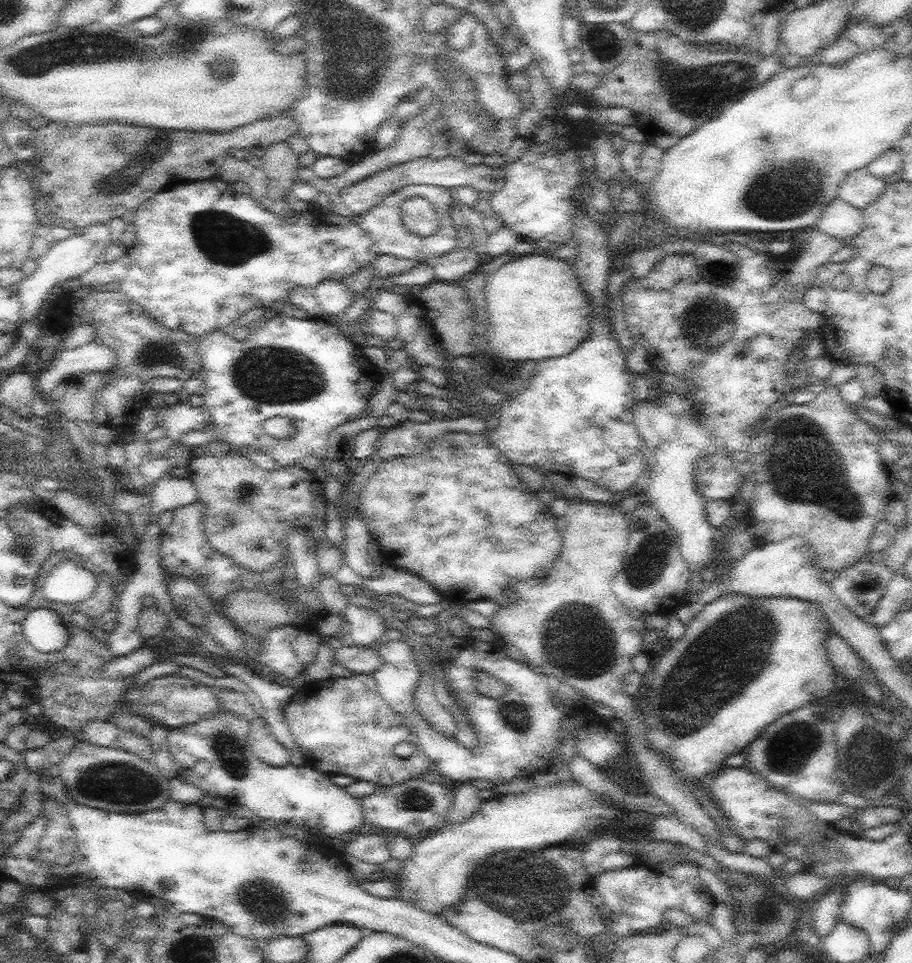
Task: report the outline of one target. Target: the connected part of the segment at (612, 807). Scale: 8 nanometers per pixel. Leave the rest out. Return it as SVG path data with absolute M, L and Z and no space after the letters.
M573 781L545 788L536 786L528 793L496 794L493 799L485 800L480 811L462 824L444 823L430 835L421 835L412 854L404 860L404 868L398 872L402 885L396 899L412 900L426 912L443 914L445 908L464 896L464 880L480 860L497 852L536 850L564 845L566 840L574 838L586 838L616 819L620 822L622 814L628 811Z

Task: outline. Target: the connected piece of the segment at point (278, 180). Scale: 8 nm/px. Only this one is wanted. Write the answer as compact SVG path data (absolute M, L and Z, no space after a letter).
M287 142L272 143L261 157L262 168L268 176L267 198L290 203L292 188L298 183L299 154Z

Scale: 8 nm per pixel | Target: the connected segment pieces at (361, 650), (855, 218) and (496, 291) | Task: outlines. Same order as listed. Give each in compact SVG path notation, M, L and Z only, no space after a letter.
M344 646L336 649L334 663L350 669L354 675L374 673L382 667L382 656L372 646Z
M840 197L835 198L824 209L816 226L820 232L850 241L852 236L864 230L863 209L844 202Z
M534 252L508 261L494 270L485 284L485 298L488 311L488 325L484 326L489 351L506 360L555 359L576 350L590 334L593 306L589 294L576 276L571 262L560 260L552 254Z

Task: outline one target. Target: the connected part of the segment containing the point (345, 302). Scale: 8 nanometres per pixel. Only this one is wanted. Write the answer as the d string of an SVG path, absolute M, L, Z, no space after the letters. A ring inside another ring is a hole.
M328 279L314 290L322 310L331 318L344 314L355 301L355 292L345 282Z

